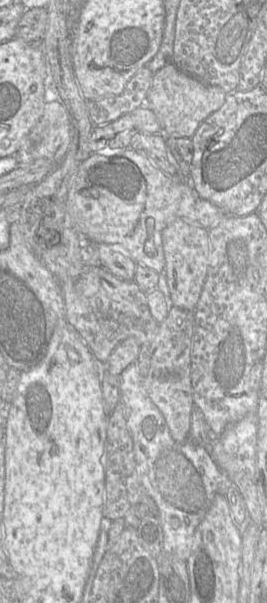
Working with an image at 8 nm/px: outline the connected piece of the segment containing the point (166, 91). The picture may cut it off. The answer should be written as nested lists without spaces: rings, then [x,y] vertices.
[[[171,62],[154,73],[145,105],[142,107],[148,107],[155,113],[165,136],[192,138],[199,125],[224,104],[226,95],[222,88],[199,81]]]

